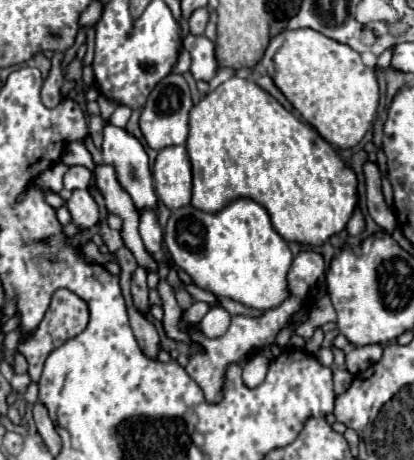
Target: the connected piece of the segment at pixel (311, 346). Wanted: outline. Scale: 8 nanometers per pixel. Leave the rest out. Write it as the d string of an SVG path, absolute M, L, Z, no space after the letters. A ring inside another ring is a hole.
M317 329L310 340L306 341L305 350L311 355L315 355L322 345L324 332L322 329Z

